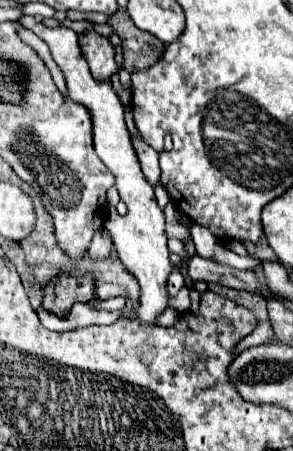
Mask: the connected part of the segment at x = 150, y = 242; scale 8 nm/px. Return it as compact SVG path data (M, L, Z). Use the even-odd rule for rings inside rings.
M23 16L21 24L29 30L33 30L49 46L53 60L65 74L69 96L73 100L77 100L79 104L87 106L87 110L93 116L95 152L103 160L103 164L111 170L111 174L115 176L115 186L119 190L119 196L129 208L129 212L125 216L120 216L115 207L109 207L103 226L111 232L111 238L113 238L113 244L115 244L115 250L117 250L121 262L127 266L127 270L137 278L137 282L141 286L137 318L141 322L155 322L155 318L167 308L167 276L171 272L167 236L165 236L165 214L157 206L153 186L147 182L147 178L141 172L141 164L135 154L133 140L131 140L129 130L123 120L123 104L117 98L117 94L113 92L109 80L99 82L91 76L87 60L83 58L79 42L77 42L77 32L73 32L67 26L49 28L45 24L37 24L37 20L33 20L33 16Z

